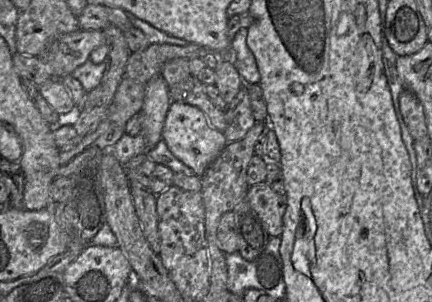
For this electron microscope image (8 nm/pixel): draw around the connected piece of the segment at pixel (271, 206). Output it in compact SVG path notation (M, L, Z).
M267 182L249 187L246 199L253 211L263 221L270 236L283 232L283 216L287 207L286 195L275 192Z

